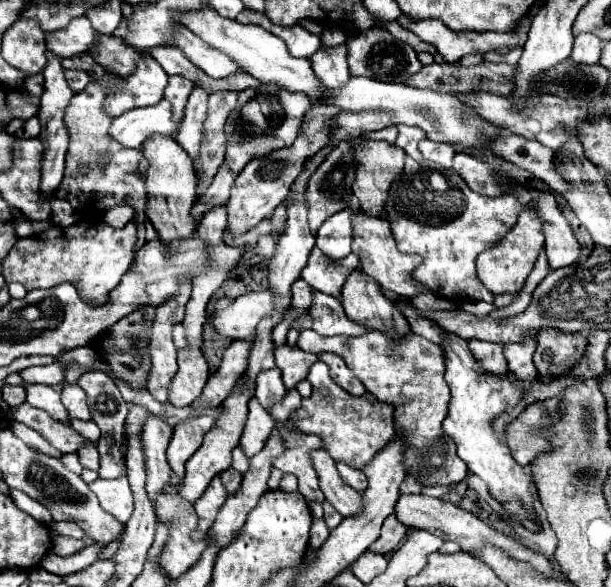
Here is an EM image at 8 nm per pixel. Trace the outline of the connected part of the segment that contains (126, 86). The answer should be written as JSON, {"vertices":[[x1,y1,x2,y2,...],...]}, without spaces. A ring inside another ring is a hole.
{"vertices":[[145,54,145,60,139,62,137,72,131,78,121,78,119,82,109,82,109,78,99,78,95,82,107,86,111,90,105,110,107,114,119,116,131,108,153,106,163,98,163,88,167,86,167,74,163,68]]}

